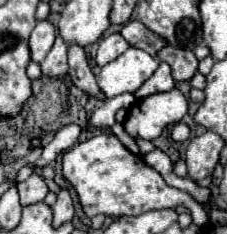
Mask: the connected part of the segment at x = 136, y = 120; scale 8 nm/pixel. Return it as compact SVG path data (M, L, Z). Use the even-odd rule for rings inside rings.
M179 89L153 93L135 101L123 123L125 131L137 139L157 139L171 123L179 123L187 115L187 99Z

